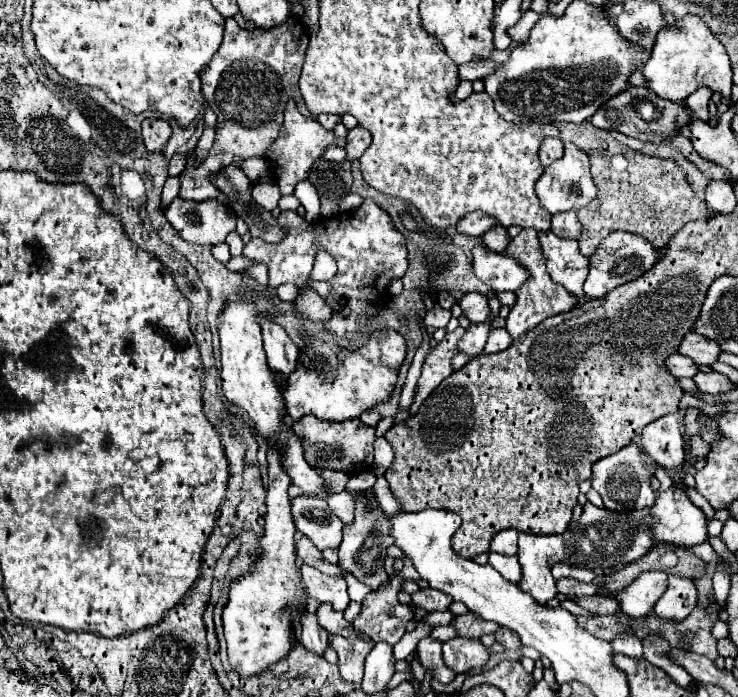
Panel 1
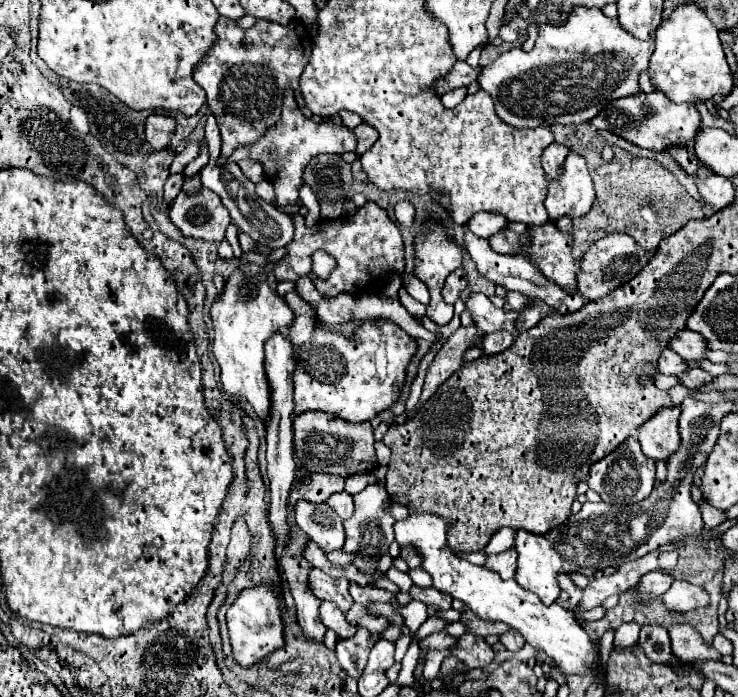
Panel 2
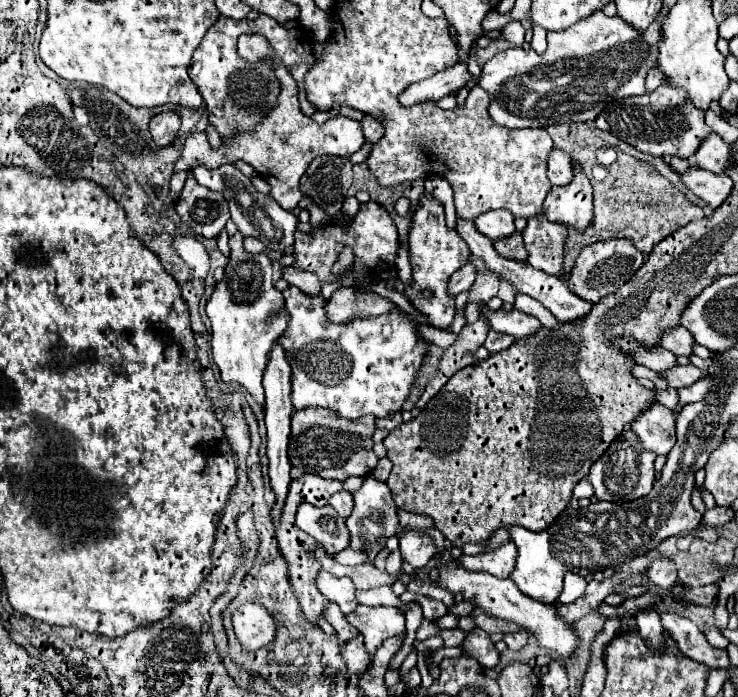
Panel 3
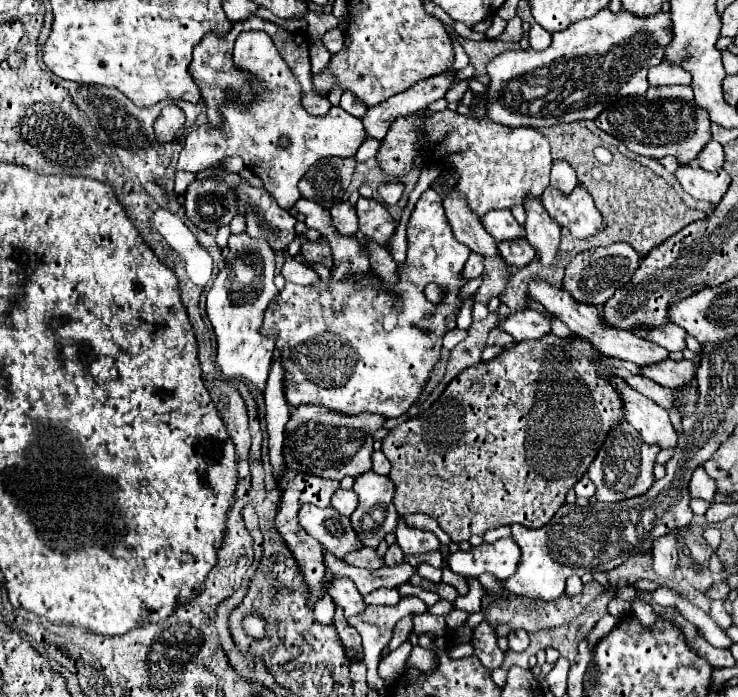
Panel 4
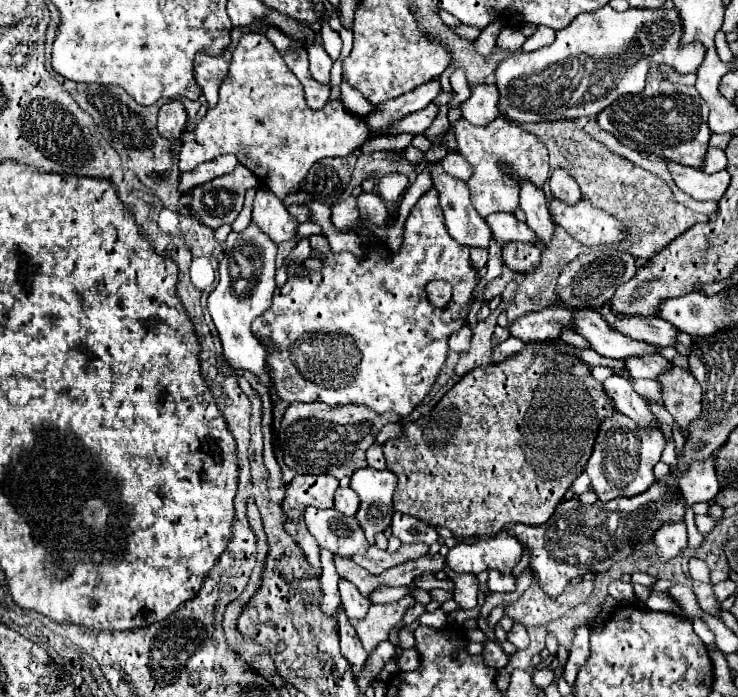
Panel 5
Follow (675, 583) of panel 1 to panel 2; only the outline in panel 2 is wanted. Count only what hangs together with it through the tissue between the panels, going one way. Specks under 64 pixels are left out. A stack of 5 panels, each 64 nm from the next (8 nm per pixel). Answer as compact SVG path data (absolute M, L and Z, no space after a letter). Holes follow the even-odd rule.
M674 580L670 590L662 596L662 604L672 612L686 612L698 606L706 606L708 594L700 586L688 584L684 580Z

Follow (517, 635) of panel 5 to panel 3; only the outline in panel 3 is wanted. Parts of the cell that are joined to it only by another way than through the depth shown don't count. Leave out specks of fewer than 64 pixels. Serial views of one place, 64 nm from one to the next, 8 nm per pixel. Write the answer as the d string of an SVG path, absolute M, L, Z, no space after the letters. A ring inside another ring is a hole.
M524 630L510 632L510 634L504 636L504 642L506 642L506 646L510 650L522 650L526 646L526 642L528 642L528 632L524 632Z

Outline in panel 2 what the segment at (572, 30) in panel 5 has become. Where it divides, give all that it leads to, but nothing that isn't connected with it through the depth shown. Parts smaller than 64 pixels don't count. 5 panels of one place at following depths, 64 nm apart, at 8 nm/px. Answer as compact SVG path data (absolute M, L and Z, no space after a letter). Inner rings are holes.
M576 8L564 24L538 24L538 38L530 52L512 48L494 60L478 76L478 84L492 100L496 114L514 128L536 128L552 124L590 122L608 102L640 92L638 74L646 72L654 52L654 38L638 40L624 32L616 18L606 18L598 8Z

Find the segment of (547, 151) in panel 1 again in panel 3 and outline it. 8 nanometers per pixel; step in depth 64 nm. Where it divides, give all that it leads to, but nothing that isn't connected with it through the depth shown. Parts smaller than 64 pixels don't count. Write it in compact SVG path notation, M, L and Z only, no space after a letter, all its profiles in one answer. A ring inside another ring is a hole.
M554 148L548 156L548 180L550 184L564 186L572 180L572 164L570 164L568 152L560 152L560 148Z

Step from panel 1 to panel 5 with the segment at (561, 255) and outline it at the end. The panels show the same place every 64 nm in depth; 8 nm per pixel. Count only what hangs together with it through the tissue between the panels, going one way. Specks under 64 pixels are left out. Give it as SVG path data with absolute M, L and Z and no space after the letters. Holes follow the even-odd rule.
M522 182L520 186L520 208L526 212L526 224L536 232L536 238L544 248L550 246L550 240L554 236L554 220L550 218L546 196L540 188L536 188L530 182Z

